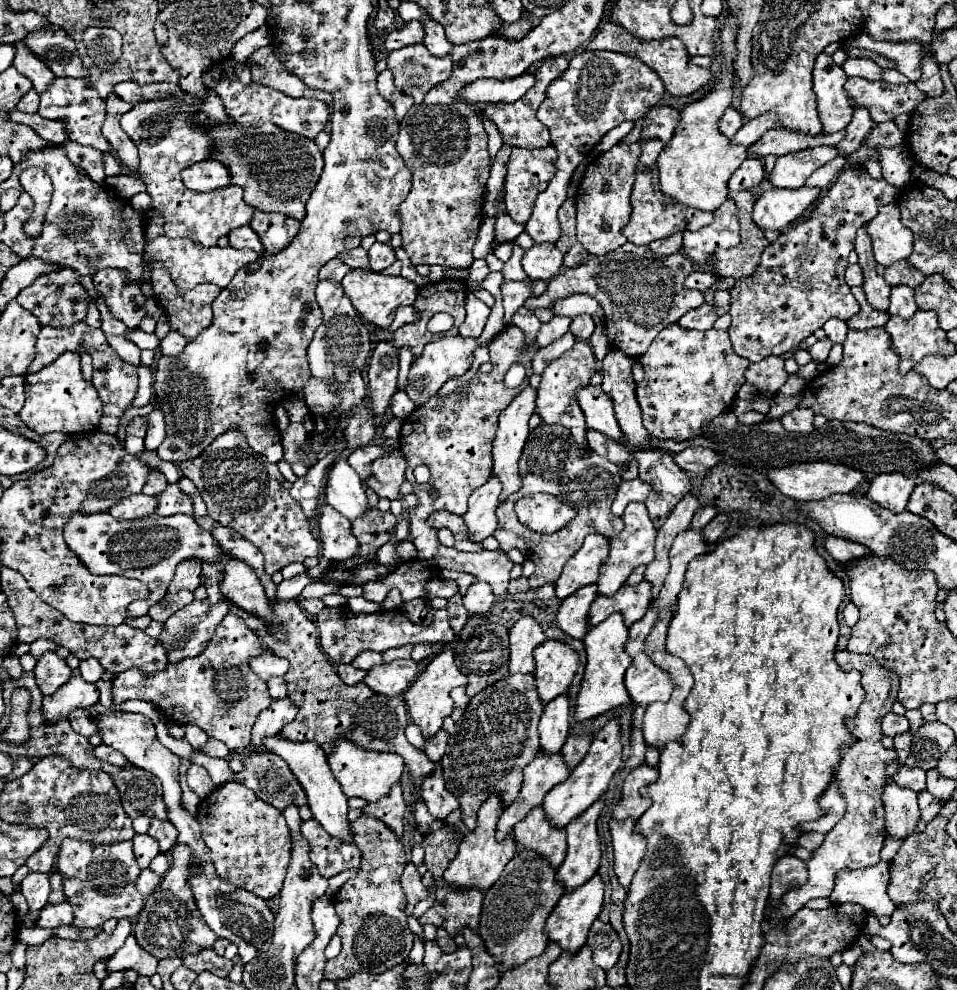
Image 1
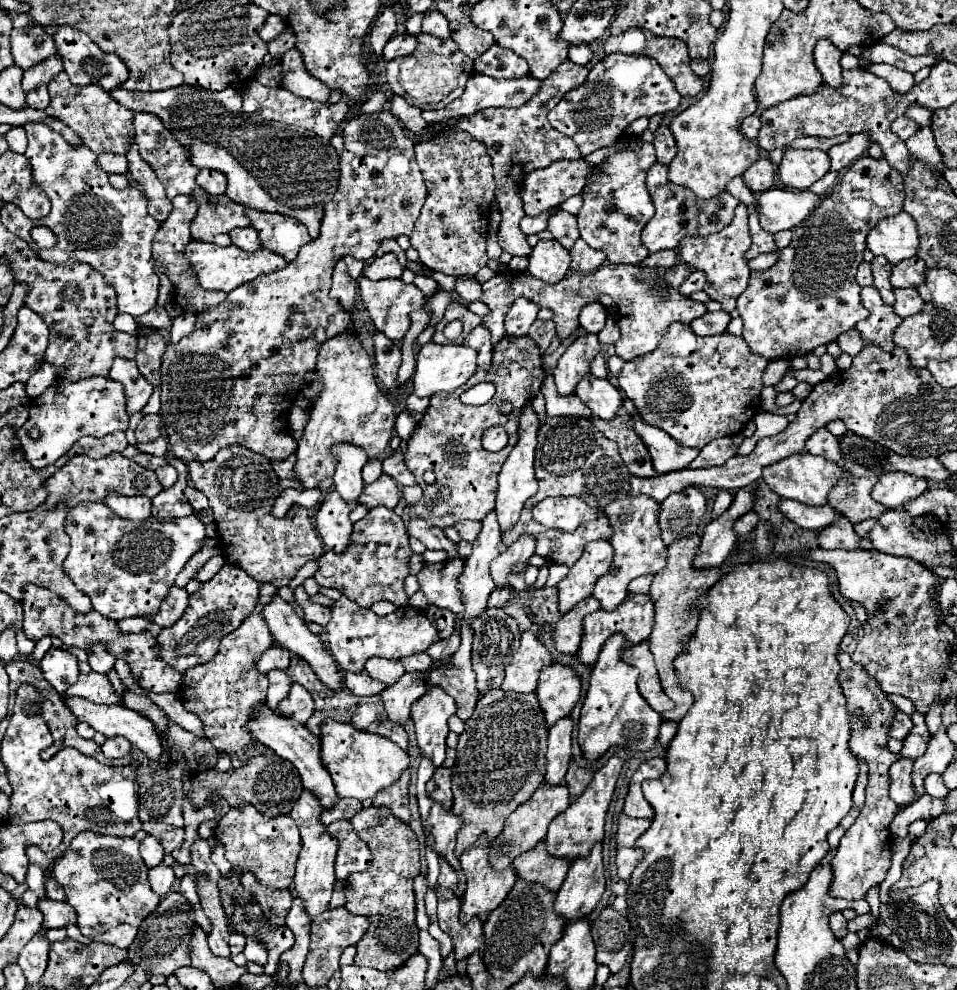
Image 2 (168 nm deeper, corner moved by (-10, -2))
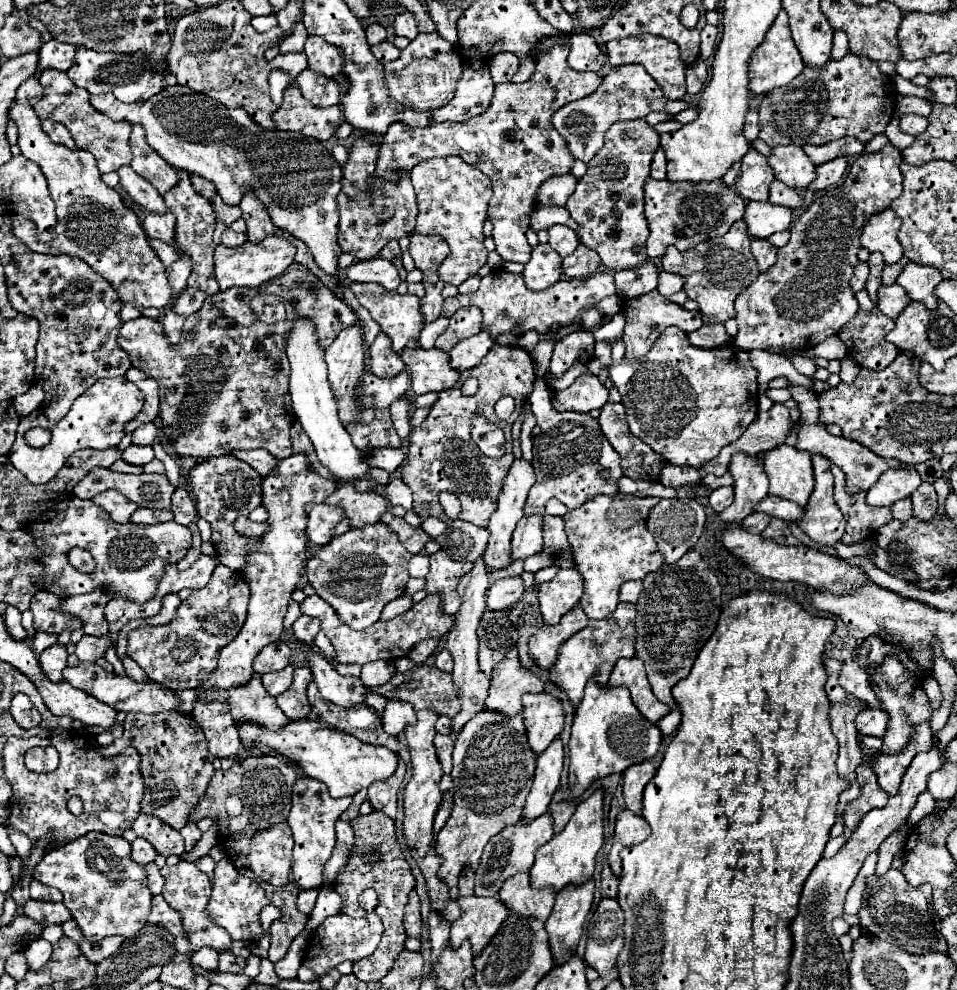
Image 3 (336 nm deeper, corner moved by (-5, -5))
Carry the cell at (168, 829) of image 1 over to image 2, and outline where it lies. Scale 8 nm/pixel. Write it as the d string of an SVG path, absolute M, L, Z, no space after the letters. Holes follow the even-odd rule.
M146 822L142 826L142 830L148 836L154 836L162 846L166 854L172 854L172 850L180 848L184 842L184 828L176 828L170 824L162 824L162 822Z

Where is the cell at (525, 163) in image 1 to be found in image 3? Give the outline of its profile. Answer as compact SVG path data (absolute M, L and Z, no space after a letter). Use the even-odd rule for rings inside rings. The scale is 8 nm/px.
M573 173L551 177L549 181L541 183L541 189L537 189L537 203L541 203L541 205L565 205L565 201L573 193L575 185L577 185L577 179Z

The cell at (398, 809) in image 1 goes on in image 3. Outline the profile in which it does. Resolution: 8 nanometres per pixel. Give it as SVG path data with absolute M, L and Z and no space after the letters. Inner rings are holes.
M399 761L397 771L389 779L377 781L369 787L369 797L367 799L371 801L373 809L383 811L391 819L397 817L397 793L399 793L399 787L403 783L403 777L405 777L405 763Z

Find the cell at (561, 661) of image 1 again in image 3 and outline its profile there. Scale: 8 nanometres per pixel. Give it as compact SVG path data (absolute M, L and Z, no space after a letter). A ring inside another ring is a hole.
M545 691L525 693L523 719L529 745L539 755L563 731L563 721L565 721L563 703Z

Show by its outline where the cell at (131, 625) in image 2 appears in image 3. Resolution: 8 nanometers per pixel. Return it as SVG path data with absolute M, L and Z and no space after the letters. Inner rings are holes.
M83 635L83 639L75 645L75 655L79 657L81 663L85 663L85 661L95 663L95 659L105 657L107 649L113 647L113 645L115 645L115 641L113 641L109 635L105 635L105 637Z

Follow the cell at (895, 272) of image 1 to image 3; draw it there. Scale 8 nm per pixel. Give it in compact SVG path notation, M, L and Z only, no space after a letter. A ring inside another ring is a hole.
M903 257L901 261L897 261L897 263L893 263L893 265L885 265L885 269L883 269L883 285L895 285L897 275L903 271L903 267L905 267L907 263L909 263L909 259Z

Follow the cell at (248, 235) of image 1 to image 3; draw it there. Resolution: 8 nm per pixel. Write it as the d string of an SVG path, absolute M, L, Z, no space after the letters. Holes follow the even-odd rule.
M233 231L223 233L223 245L225 247L239 247L245 241L247 241L247 233L233 233Z

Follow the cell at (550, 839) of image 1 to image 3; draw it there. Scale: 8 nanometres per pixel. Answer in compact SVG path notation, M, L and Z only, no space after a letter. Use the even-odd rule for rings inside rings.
M525 871L505 881L505 885L499 891L499 899L519 915L537 917L545 921L555 903L555 889L549 887L535 889L529 881L529 871Z

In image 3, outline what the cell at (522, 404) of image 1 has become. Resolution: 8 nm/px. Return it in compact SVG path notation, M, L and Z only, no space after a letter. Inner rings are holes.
M515 459L505 481L503 481L503 489L501 489L501 495L499 495L499 501L497 501L497 509L495 513L491 515L491 521L489 521L489 545L487 545L487 551L485 551L485 565L487 567L507 567L511 563L511 533L515 529L515 525L519 523L519 519L523 517L523 505L527 501L527 493L529 489L533 487L535 483L535 473L533 473L533 467L529 461L525 459Z

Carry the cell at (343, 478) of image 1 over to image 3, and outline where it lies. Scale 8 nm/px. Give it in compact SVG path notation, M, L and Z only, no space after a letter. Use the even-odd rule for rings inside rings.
M299 319L289 333L289 345L287 345L287 357L291 363L291 399L293 399L293 411L305 433L309 435L315 455L329 469L329 473L339 483L351 483L359 477L363 477L369 471L367 459L363 453L353 445L347 429L337 421L337 403L333 397L333 391L327 383L327 365L323 361L323 349L317 345L315 327L309 319Z

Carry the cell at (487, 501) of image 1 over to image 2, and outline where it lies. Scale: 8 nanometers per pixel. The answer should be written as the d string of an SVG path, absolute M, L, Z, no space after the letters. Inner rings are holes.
M490 512L484 520L482 520L482 532L478 536L478 542L474 542L474 550L472 554L466 558L466 566L462 570L462 574L458 576L458 590L462 594L462 602L464 602L464 612L456 614L456 626L460 626L464 620L468 624L472 624L478 616L482 616L486 612L486 604L488 604L488 596L492 594L492 590L496 588L492 578L490 578L490 562L498 556L498 542L500 542L500 528L496 522L496 514Z

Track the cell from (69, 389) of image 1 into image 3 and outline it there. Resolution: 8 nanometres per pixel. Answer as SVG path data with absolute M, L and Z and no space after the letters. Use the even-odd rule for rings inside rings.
M125 377L101 379L89 391L85 391L81 397L77 397L77 401L69 409L69 413L59 423L49 423L49 419L41 413L41 409L37 409L37 413L29 413L29 417L21 417L21 423L19 423L19 429L17 429L17 439L15 439L13 449L9 453L9 461L33 485L49 483L57 475L57 471L65 465L67 457L73 455L77 449L83 449L83 447L107 449L107 447L119 445L121 437L125 435L125 425L133 417L137 417L141 407L143 407L141 391L131 381L127 381ZM31 427L49 429L51 431L51 443L41 447L41 449L29 447L25 443L23 435Z

